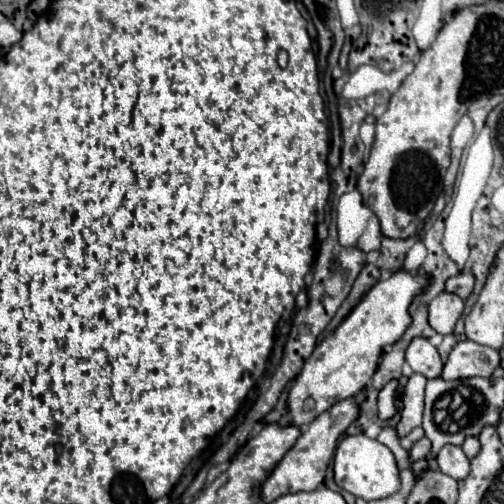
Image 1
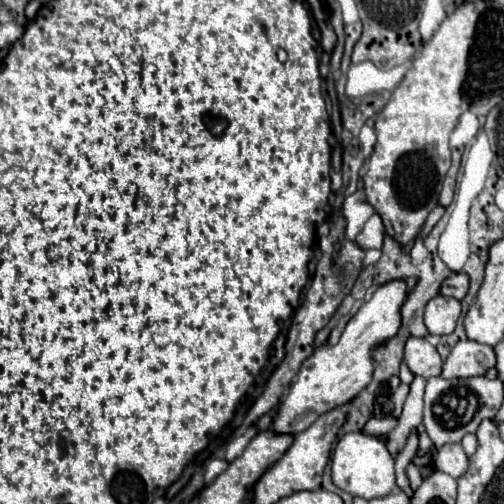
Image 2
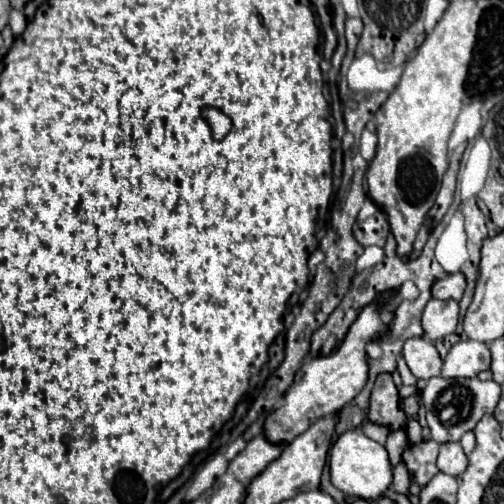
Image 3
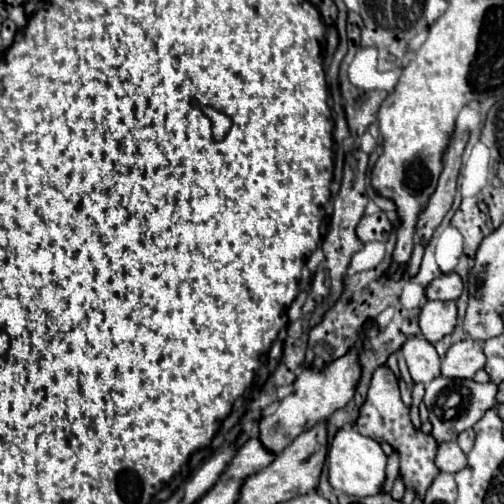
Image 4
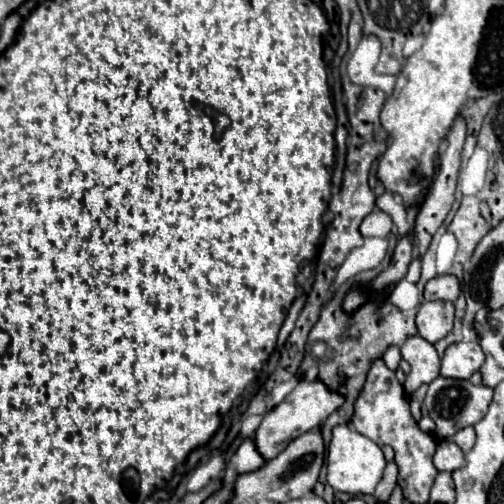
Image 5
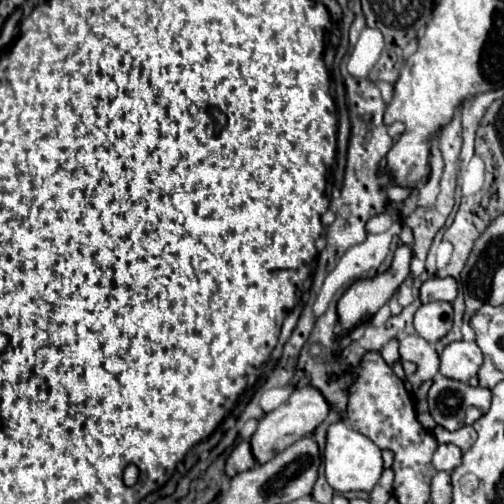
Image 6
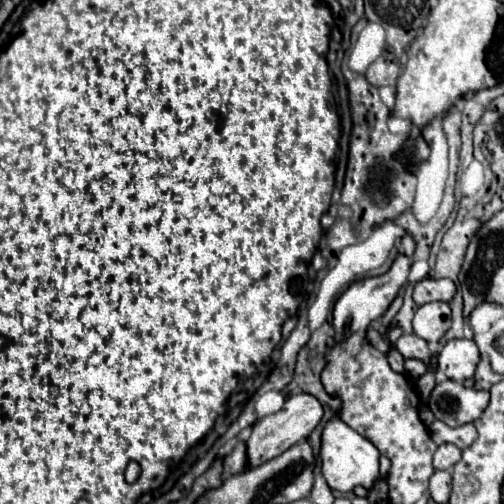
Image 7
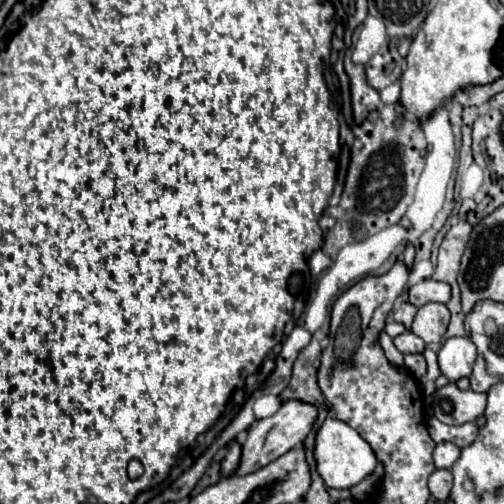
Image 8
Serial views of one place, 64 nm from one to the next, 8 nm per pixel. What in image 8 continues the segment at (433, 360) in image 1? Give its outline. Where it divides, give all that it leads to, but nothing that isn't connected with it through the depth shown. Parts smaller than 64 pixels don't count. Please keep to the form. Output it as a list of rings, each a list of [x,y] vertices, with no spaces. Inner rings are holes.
[[[404,332],[404,334],[400,334],[400,336],[394,338],[394,346],[396,346],[402,354],[414,354],[414,352],[422,354],[426,344],[424,344],[424,340],[418,338],[416,334],[412,334],[412,332]]]

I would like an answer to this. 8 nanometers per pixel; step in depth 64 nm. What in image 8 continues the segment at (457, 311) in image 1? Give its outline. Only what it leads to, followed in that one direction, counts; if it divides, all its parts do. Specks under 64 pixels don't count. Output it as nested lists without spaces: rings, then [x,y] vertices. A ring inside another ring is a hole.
[[[430,302],[418,310],[412,324],[412,332],[420,336],[426,344],[438,344],[444,338],[448,322],[450,322],[448,308],[444,304]]]

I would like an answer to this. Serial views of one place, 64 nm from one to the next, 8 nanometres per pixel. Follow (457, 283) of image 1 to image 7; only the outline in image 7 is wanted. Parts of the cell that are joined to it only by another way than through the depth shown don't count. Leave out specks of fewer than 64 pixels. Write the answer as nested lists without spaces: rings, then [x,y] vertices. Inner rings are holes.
[[[424,278],[420,280],[416,286],[414,286],[414,292],[412,292],[412,298],[414,298],[414,304],[416,306],[422,306],[422,304],[428,304],[428,302],[450,302],[452,296],[456,292],[456,286],[452,280],[436,280],[436,278]]]

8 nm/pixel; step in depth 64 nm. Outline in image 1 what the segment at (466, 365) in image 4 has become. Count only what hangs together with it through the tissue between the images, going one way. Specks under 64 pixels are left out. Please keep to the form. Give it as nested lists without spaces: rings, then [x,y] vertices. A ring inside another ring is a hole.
[[[462,340],[452,348],[444,364],[442,378],[458,380],[470,376],[490,376],[496,366],[500,366],[498,350],[476,344],[472,340]]]

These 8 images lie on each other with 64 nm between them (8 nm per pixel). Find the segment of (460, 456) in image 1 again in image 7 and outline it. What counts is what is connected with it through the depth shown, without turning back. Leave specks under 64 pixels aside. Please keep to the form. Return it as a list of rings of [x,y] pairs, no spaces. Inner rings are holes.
[[[440,444],[434,452],[434,468],[436,470],[452,470],[452,466],[460,460],[462,450],[454,444]]]

